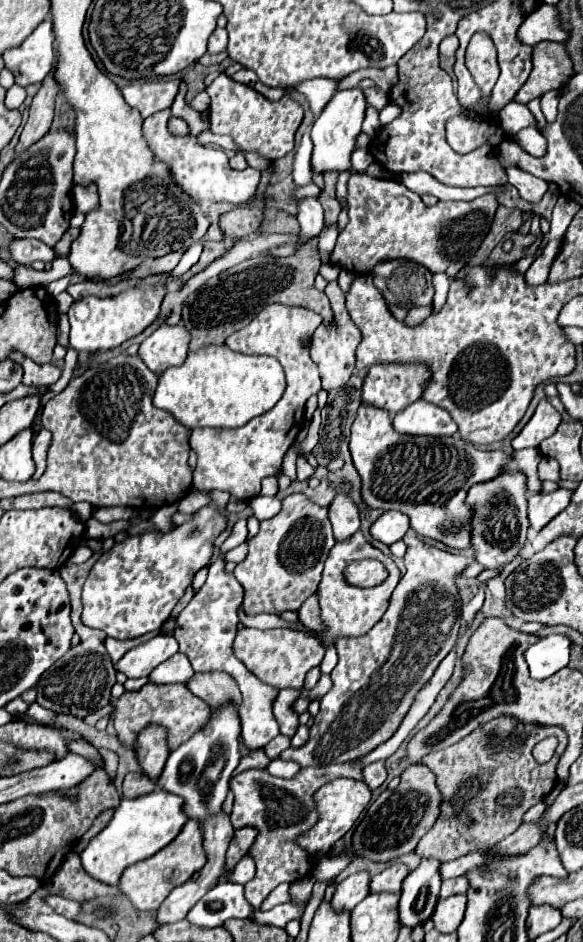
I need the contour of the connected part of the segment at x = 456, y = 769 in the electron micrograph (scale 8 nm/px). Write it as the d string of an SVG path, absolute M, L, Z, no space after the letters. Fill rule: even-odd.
M505 715L477 727L473 733L469 733L455 745L425 755L421 763L425 763L437 775L437 785L443 793L443 803L441 803L441 817L437 819L433 829L419 841L415 853L419 853L421 857L435 857L439 861L455 861L461 855L467 855L469 851L493 847L495 843L499 843L499 839L511 835L523 823L525 811L535 803L543 801L553 791L557 783L555 765L563 755L565 747L567 747L567 733L561 727L539 727L533 723L519 723L519 719ZM549 735L555 735L559 739L559 745L555 749L553 759L545 765L539 765L533 759L531 749L533 745L539 743L539 739L545 739Z

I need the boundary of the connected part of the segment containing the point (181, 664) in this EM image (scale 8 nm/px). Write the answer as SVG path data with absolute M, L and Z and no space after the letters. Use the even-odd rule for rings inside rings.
M175 653L165 663L161 663L151 675L151 683L187 683L193 675L191 663L183 653Z

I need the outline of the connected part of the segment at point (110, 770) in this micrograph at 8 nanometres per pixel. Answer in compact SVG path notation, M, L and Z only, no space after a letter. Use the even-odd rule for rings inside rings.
M104 748L98 749L98 752L105 762L104 770L112 779L114 779L119 763L117 754Z

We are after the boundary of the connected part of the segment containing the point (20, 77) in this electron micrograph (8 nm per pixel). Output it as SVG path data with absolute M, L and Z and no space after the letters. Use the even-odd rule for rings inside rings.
M43 21L37 29L11 51L3 53L5 67L15 75L15 83L27 87L31 83L41 83L51 71L55 53L53 53L55 33L51 21Z

